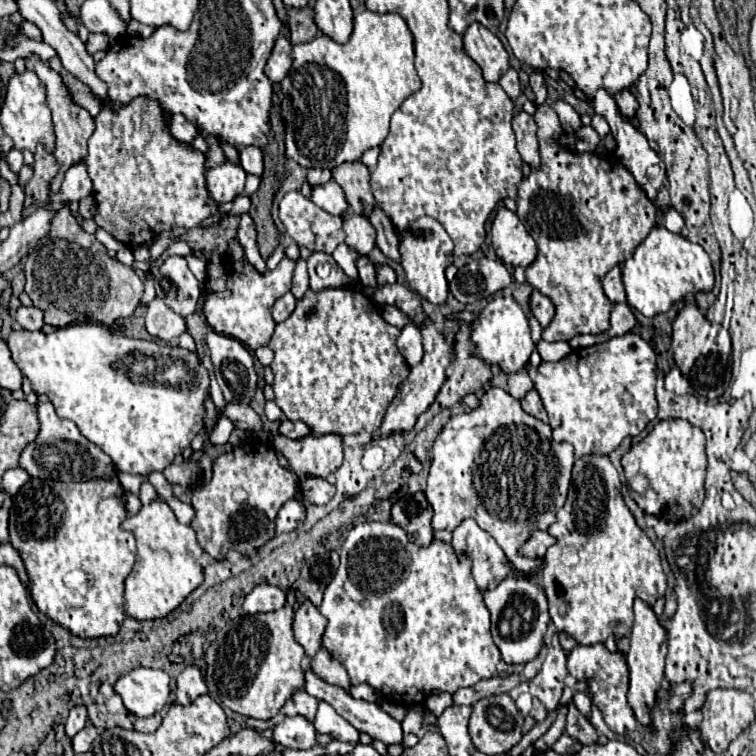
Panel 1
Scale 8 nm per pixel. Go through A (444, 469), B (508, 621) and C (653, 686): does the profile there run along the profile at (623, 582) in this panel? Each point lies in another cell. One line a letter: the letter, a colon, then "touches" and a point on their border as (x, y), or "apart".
A: touches (566, 496)
B: touches (546, 602)
C: touches (633, 614)

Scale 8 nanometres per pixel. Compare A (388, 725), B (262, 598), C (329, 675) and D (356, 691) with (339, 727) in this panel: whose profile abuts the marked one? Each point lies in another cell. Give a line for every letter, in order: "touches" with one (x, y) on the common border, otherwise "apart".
A: touches (340, 715)
B: apart
C: apart
D: apart

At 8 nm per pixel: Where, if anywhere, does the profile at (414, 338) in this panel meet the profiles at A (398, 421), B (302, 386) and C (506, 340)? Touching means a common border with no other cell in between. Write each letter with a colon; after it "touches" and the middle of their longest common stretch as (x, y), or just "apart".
A: touches (422, 345)
B: touches (400, 351)
C: apart

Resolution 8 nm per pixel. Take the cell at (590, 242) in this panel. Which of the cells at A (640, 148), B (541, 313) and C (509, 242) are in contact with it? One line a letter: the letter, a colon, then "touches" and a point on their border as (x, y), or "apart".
A: touches (636, 182)
B: touches (551, 301)
C: touches (531, 237)

